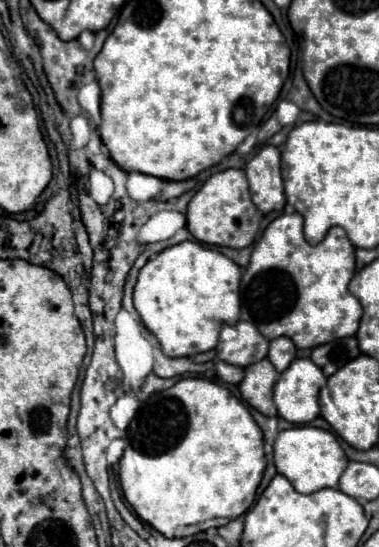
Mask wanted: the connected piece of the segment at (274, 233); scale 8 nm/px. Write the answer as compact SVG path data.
M281 214L265 228L243 272L241 320L255 324L269 340L287 336L297 348L315 348L331 340L355 336L363 308L347 290L353 274L355 246L343 228L331 228L323 242L311 246L303 238L301 214Z

